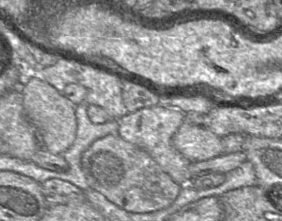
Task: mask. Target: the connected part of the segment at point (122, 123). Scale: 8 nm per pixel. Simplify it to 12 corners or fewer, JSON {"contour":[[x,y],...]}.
{"contour":[[157,105],[117,120],[182,187],[192,162],[173,146],[185,113]]}

